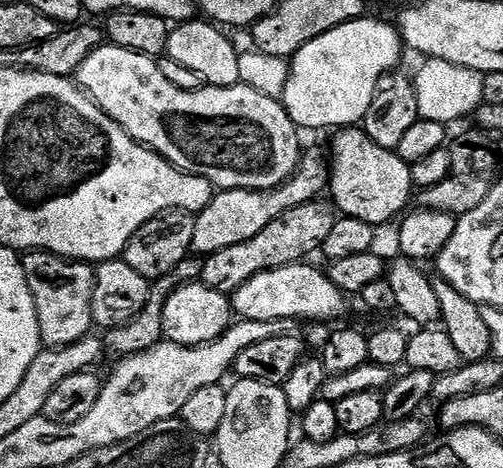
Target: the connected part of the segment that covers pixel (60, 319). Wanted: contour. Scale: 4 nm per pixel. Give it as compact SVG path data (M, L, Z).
M26 252L21 256L21 265L27 278L27 286L31 290L31 298L35 298L35 314L39 318L39 334L45 348L66 348L71 346L71 342L79 342L94 331L91 298L95 286L95 268L92 263L68 260L56 256L54 252Z

